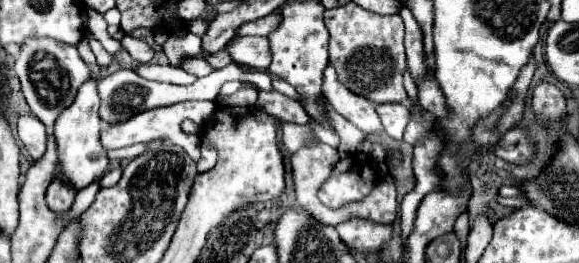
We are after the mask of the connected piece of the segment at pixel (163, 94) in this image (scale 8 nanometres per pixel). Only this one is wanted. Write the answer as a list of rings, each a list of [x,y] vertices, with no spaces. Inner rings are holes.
[[[230,62],[230,66],[224,66],[222,70],[214,70],[210,76],[198,78],[192,86],[176,86],[176,84],[160,84],[160,82],[150,82],[140,78],[138,74],[134,74],[132,70],[116,70],[110,76],[98,80],[98,96],[100,96],[100,120],[108,126],[112,126],[114,122],[124,122],[126,118],[132,118],[134,114],[140,114],[142,110],[154,110],[166,104],[176,104],[182,100],[214,100],[222,88],[224,82],[230,80],[238,80],[238,82],[250,82],[254,86],[258,86],[260,90],[268,88],[272,78],[268,70],[258,70],[258,68],[250,68],[244,70],[240,64]]]

